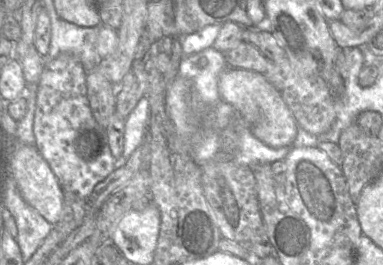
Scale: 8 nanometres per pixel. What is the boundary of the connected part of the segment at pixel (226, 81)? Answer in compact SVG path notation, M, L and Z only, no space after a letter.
M228 66L219 76L218 88L222 99L236 109L258 139L272 147L293 144L299 125L279 91L261 73Z

